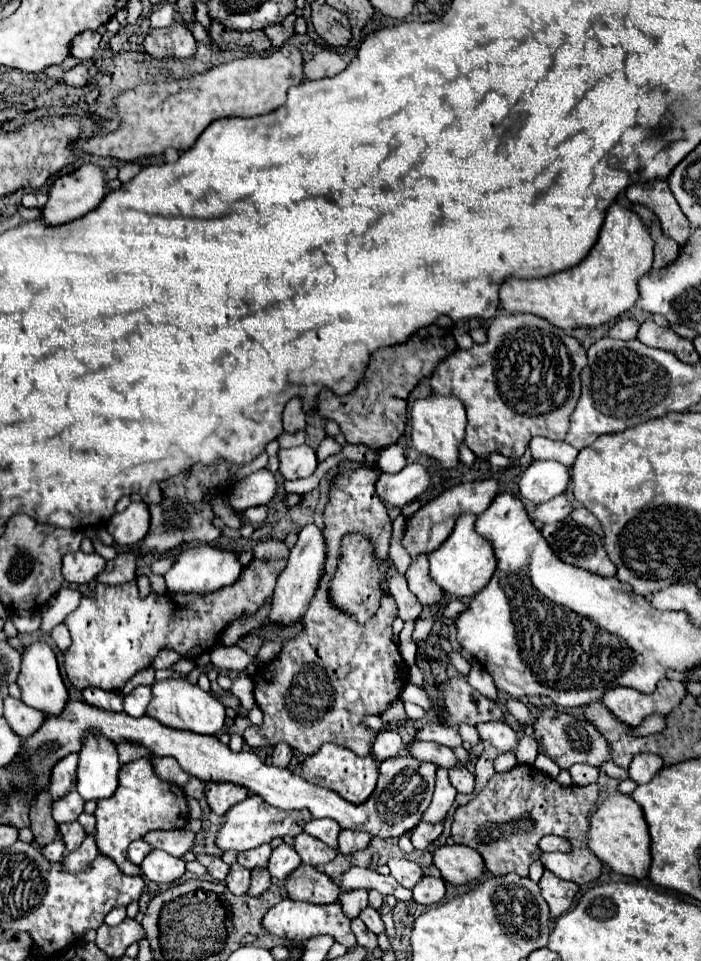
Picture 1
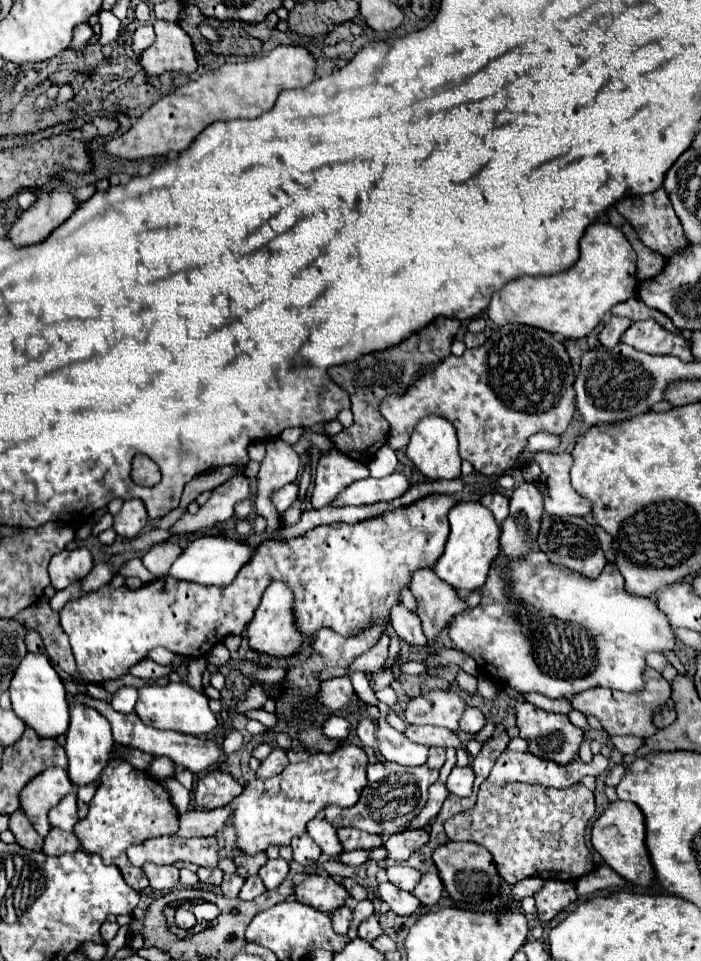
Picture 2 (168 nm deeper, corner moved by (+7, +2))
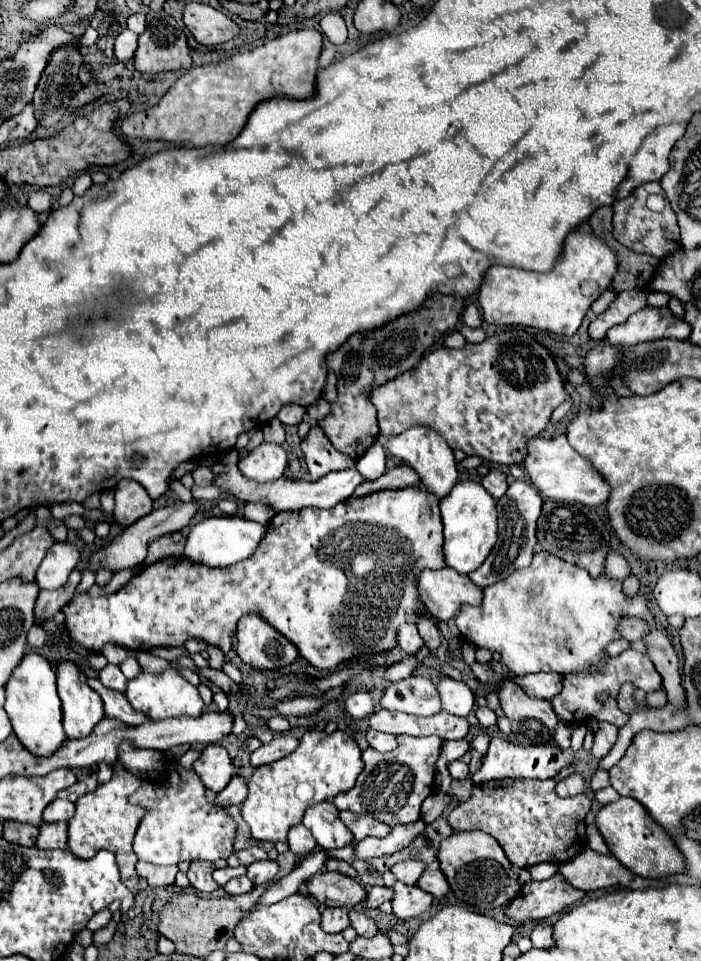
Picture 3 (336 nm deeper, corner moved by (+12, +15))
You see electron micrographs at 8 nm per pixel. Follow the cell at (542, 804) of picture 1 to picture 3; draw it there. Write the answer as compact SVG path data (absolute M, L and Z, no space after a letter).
M573 767L561 769L559 777L545 781L539 779L507 779L507 781L487 781L475 785L471 797L461 801L449 813L449 825L455 831L485 831L493 835L503 847L507 859L517 869L527 869L537 863L567 863L577 857L587 847L585 815L591 809L591 799L581 793L575 797L559 797L555 787L559 781L571 777Z

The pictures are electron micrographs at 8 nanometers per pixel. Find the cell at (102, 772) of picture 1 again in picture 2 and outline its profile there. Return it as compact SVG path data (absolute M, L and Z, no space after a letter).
M70 704L70 728L64 738L64 750L68 756L68 776L76 786L84 786L100 780L104 766L108 764L108 754L112 750L112 732L108 720L88 706Z

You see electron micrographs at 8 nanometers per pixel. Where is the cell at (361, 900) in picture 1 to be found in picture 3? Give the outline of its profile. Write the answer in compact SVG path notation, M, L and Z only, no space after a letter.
M327 907L323 911L321 927L327 933L341 933L347 925L349 925L349 917L347 917L347 913L345 913L343 907Z

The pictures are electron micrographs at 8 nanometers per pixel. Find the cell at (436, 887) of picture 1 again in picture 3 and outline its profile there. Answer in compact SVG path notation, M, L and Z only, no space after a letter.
M427 867L423 871L423 875L417 881L417 887L427 891L427 893L431 893L437 899L449 893L449 883L447 883L445 875L441 873L441 869L433 869L433 867Z

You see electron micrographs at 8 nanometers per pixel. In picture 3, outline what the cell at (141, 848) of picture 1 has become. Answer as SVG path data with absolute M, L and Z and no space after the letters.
M169 761L167 781L163 781L163 785L151 785L151 781L145 781L143 787L131 795L131 801L147 809L133 841L133 851L141 861L155 865L177 865L183 859L217 861L227 859L233 853L235 821L225 809L215 809L209 803L205 785L193 769L187 771L177 761Z

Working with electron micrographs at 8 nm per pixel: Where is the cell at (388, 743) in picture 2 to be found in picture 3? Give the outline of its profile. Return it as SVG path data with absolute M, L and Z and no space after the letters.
M369 729L369 731L367 731L367 741L369 741L369 745L371 745L373 749L377 749L377 751L381 751L381 753L387 753L387 751L395 749L395 745L399 745L395 735L383 733L383 731L375 731L375 729Z

